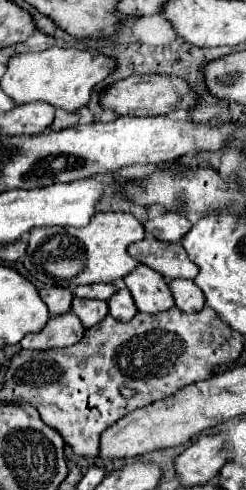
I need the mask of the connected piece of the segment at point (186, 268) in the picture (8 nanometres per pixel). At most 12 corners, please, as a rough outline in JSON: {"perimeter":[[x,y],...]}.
{"perimeter":[[151,235],[129,255],[165,279],[193,279],[199,271],[181,243]]}

